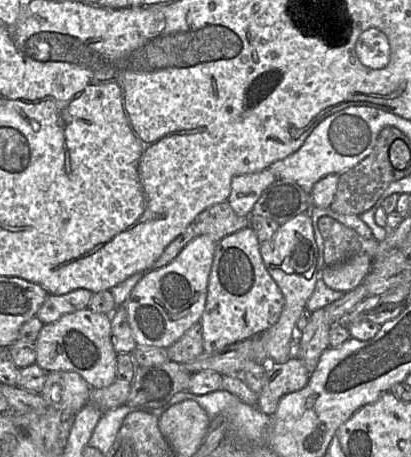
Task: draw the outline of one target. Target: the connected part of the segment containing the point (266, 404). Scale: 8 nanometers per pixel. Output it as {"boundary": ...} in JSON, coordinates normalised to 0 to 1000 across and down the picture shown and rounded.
{"boundary":[[[720,779],[693,794],[647,796],[647,825],[630,862],[628,893],[642,906],[664,910],[684,871],[737,851],[754,823],[749,805]]]}

